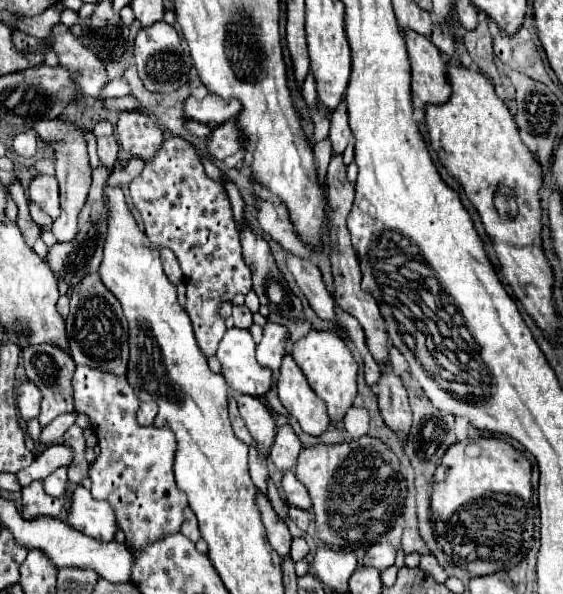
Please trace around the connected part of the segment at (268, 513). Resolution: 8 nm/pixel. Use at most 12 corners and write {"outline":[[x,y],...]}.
{"outline":[[258,492],[262,524],[272,548],[280,556],[290,554],[290,530]]}

